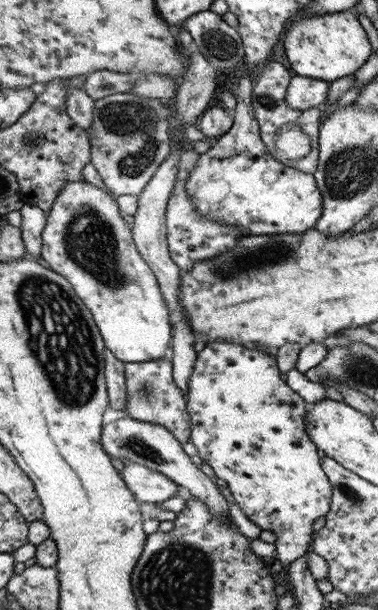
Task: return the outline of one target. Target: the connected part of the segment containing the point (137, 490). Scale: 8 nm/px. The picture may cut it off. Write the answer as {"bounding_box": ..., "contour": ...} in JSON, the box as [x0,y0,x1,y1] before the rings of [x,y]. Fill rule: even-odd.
{"bounding_box":[118,462,181,503],"contour":[[[127,462],[118,472],[138,502],[160,503],[181,492],[171,479],[142,465]]]}

